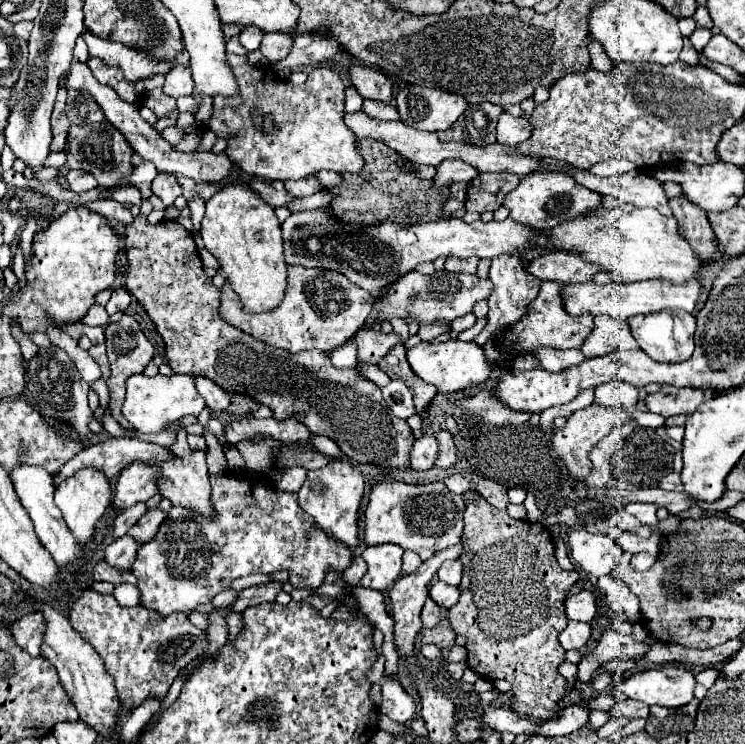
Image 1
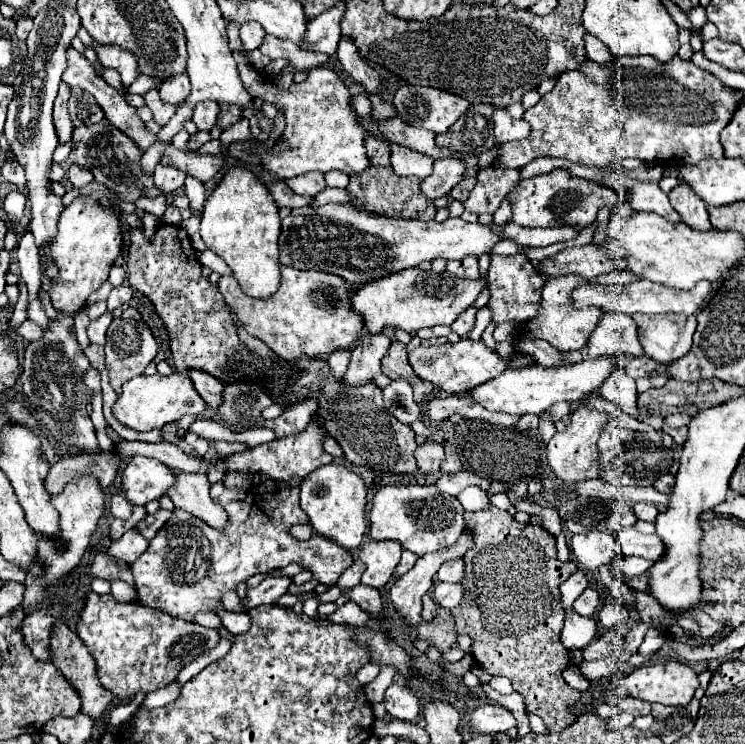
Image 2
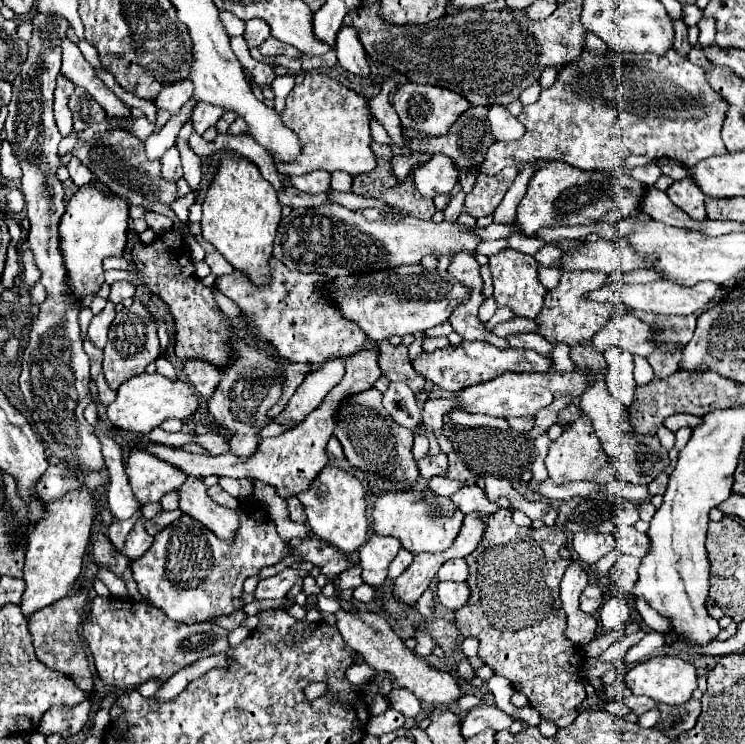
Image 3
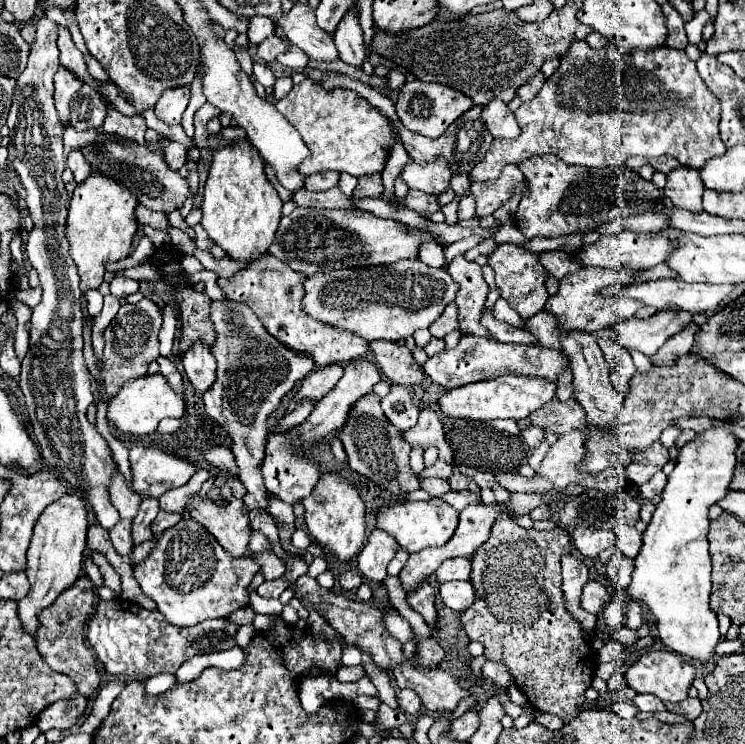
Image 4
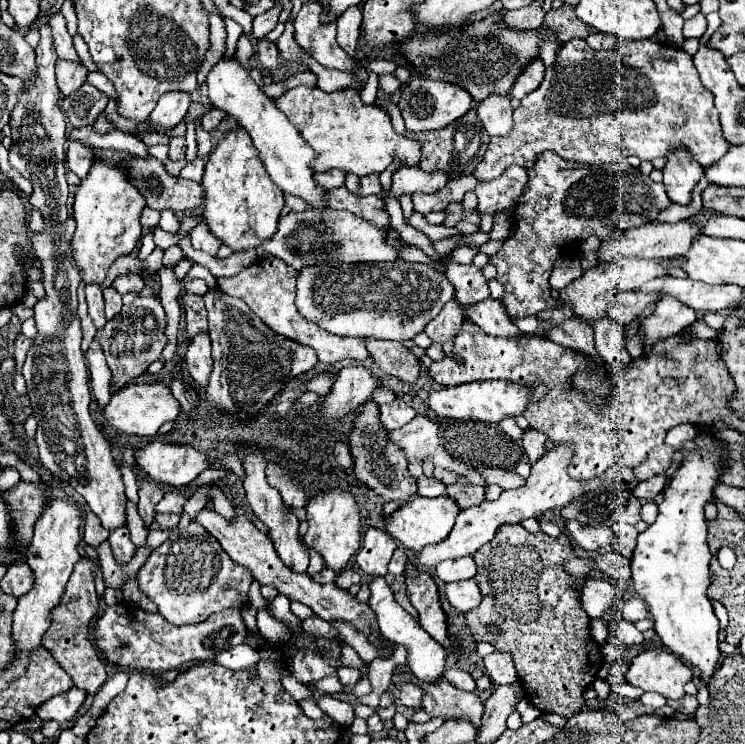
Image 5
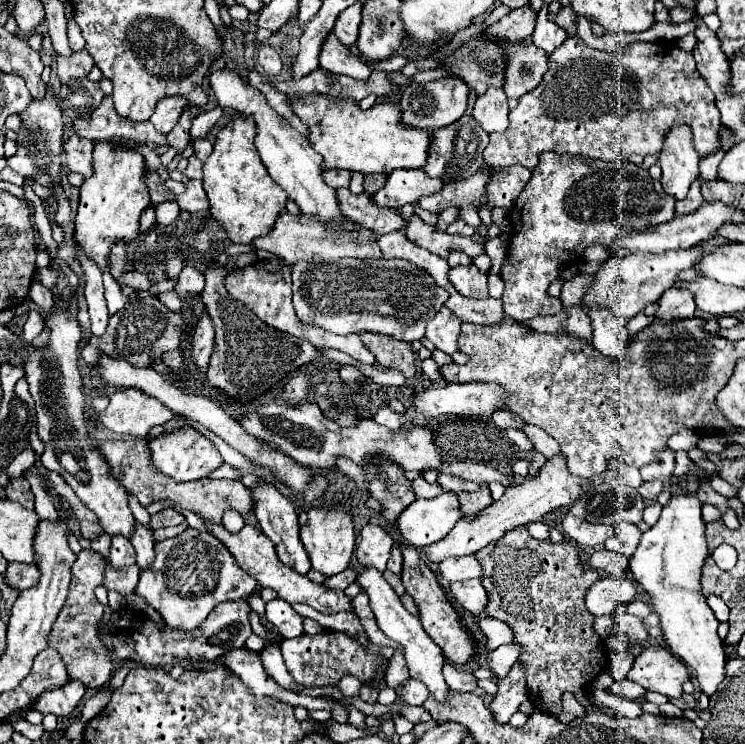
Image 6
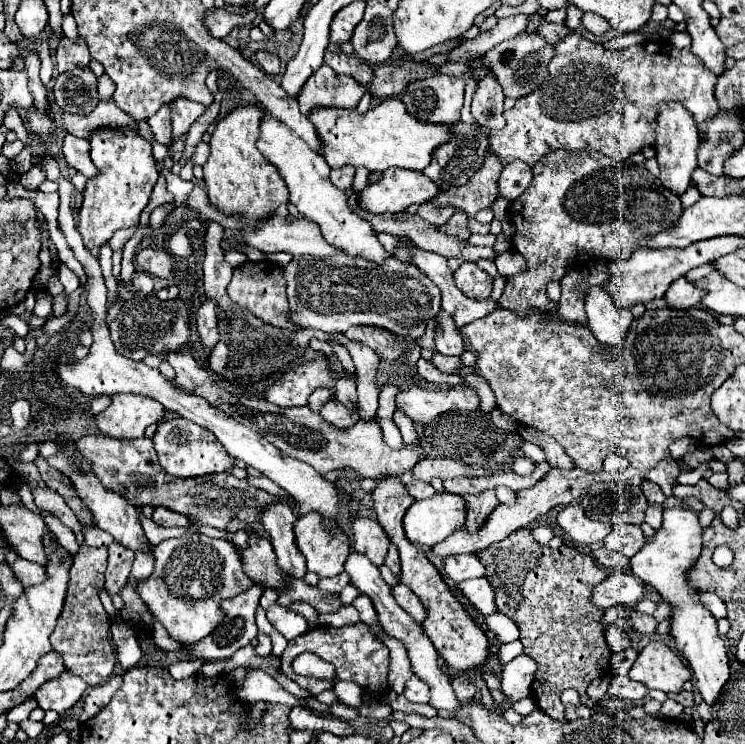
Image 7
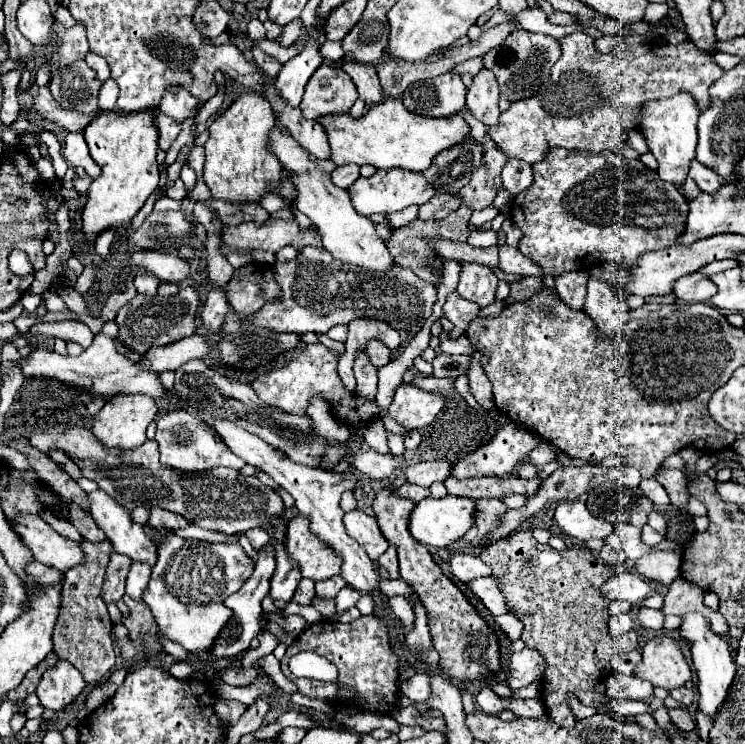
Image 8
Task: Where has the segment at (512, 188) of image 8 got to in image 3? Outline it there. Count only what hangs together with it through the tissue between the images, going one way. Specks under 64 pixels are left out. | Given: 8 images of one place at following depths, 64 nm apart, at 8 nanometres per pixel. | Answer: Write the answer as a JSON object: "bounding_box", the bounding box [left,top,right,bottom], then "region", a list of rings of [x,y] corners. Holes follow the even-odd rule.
{"bounding_box":[464,168,518,218],"region":[[[504,168],[500,174],[494,176],[478,174],[474,190],[466,196],[466,204],[464,204],[466,212],[474,218],[492,214],[502,202],[508,188],[512,186],[516,174],[518,174],[516,168]]]}

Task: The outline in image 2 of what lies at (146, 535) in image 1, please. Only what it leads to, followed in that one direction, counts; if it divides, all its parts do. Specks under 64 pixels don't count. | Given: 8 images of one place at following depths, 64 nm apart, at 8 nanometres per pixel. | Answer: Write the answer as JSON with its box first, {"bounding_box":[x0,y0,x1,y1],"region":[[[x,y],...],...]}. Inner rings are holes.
{"bounding_box":[136,510,172,540],"region":[[[158,510],[154,514],[146,514],[144,520],[140,520],[140,524],[136,524],[136,530],[146,538],[152,540],[156,536],[156,532],[166,524],[166,520],[172,516],[172,512],[168,510]]]}

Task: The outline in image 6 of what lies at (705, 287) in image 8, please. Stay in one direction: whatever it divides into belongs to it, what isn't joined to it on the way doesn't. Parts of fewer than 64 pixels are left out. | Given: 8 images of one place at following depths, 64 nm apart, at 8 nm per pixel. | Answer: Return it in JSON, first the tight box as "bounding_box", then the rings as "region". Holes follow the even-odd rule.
{"bounding_box":[654,288,696,324],"region":[[[668,288],[658,300],[658,310],[654,316],[656,320],[668,324],[672,320],[692,318],[694,312],[696,312],[696,306],[690,292],[680,292],[680,288]]]}

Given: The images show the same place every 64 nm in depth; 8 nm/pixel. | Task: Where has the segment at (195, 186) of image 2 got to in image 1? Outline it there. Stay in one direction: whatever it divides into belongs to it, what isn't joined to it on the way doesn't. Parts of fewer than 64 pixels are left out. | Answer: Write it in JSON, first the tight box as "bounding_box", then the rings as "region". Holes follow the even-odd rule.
{"bounding_box":[188,198,204,236],"region":[[[202,198],[190,200],[188,206],[190,206],[190,210],[192,210],[192,216],[190,216],[190,218],[192,218],[192,224],[194,224],[192,234],[198,236],[198,234],[200,234],[200,222],[202,222],[202,218],[204,218],[204,200],[202,200]]]}

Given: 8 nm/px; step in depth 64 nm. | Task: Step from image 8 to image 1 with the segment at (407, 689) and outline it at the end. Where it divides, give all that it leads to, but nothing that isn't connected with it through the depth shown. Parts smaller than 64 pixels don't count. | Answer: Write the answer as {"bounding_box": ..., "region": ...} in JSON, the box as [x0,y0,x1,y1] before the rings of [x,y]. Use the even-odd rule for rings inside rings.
{"bounding_box":[368,656,416,726],"region":[[[380,656],[380,660],[374,664],[374,668],[368,672],[368,676],[374,684],[380,684],[380,688],[382,688],[382,696],[384,696],[382,714],[386,714],[394,722],[406,726],[414,720],[416,702],[410,694],[406,694],[406,690],[400,686],[398,680],[382,678],[382,660],[384,660],[384,656]]]}

